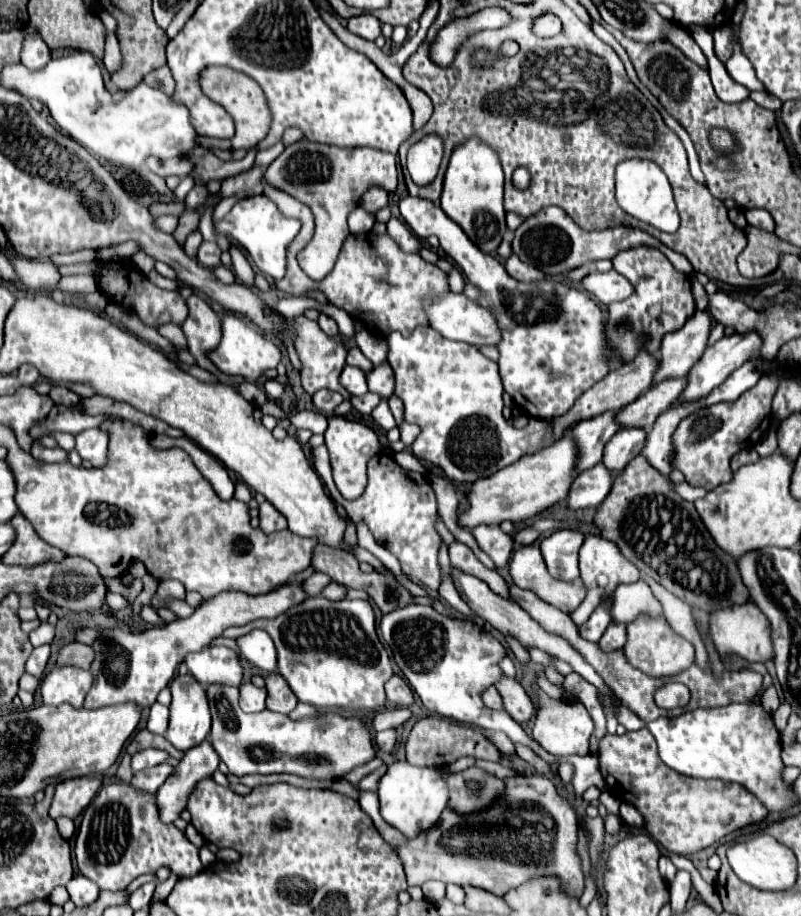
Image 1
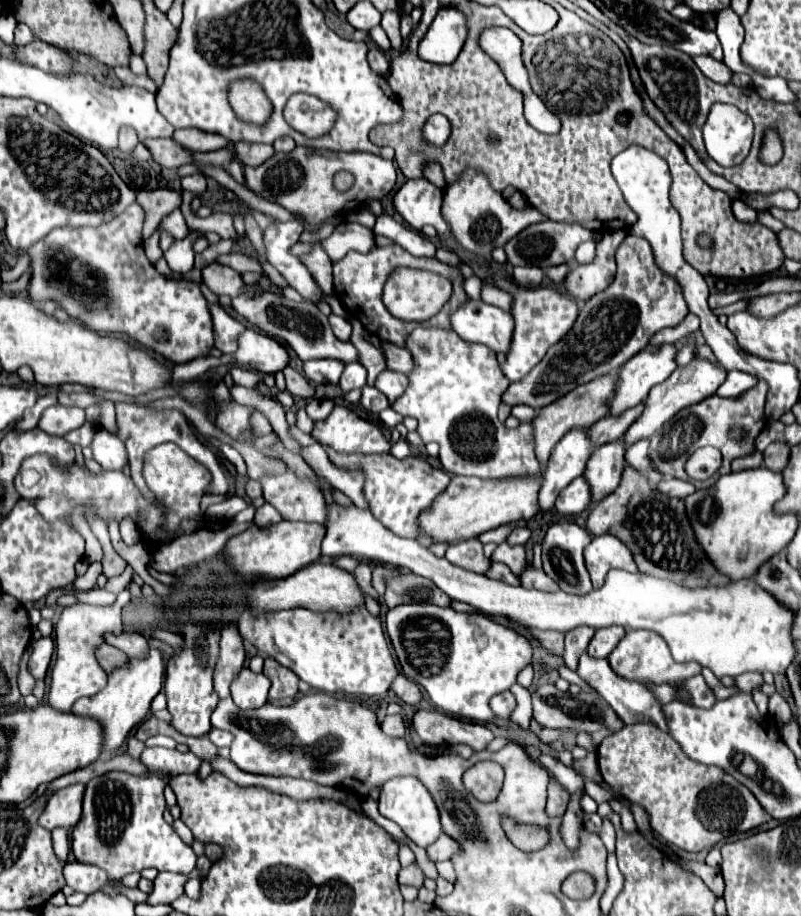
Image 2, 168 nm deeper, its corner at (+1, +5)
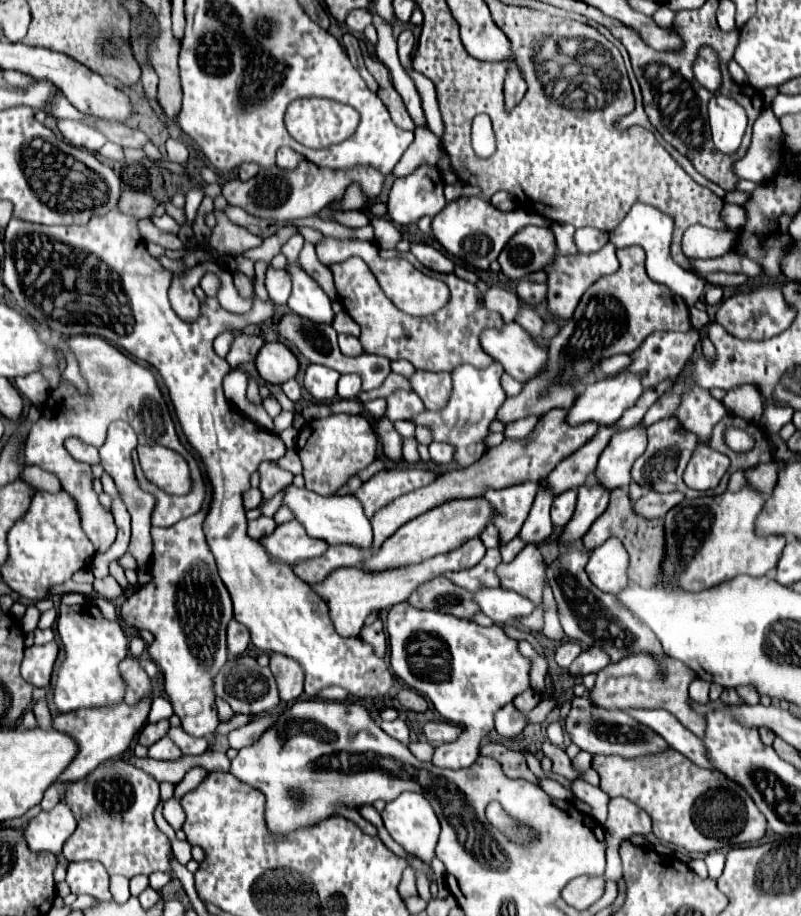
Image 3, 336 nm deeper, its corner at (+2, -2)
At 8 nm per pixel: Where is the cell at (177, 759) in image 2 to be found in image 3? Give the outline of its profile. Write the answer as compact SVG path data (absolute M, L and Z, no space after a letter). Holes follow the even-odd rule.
M167 735L167 737L163 737L161 741L157 741L155 745L149 747L149 757L169 761L169 759L179 759L181 757L181 751L179 751L177 745L173 745L173 741Z

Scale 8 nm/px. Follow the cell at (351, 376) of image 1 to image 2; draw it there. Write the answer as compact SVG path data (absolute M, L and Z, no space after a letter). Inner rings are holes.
M360 362L346 364L340 378L340 388L344 392L350 392L354 388L364 388L364 386L366 386L366 368Z

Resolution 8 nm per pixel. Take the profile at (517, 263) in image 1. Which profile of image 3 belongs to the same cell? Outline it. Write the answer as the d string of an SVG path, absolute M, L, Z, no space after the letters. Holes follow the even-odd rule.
M527 277L521 279L517 285L517 295L527 305L539 305L541 301L545 301L545 293L547 293L545 283L533 283Z

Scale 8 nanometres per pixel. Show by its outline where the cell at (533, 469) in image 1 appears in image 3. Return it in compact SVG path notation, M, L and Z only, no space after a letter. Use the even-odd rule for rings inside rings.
M457 499L457 501L449 501L445 505L439 505L439 507L431 509L429 513L419 515L417 519L405 523L401 529L397 529L379 547L379 551L373 557L369 557L361 565L363 565L363 569L367 573L375 573L375 571L387 571L387 569L397 569L397 567L421 563L421 561L431 559L435 555L449 553L457 545L461 545L465 539L481 535L485 525L491 521L491 515L493 515L493 509L489 507L489 503L485 499Z

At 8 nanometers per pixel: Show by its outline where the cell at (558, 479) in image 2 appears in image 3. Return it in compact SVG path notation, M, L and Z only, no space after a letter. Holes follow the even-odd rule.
M541 485L539 491L537 491L537 497L535 497L535 503L531 507L531 513L529 513L529 517L525 519L525 523L519 531L519 537L525 543L539 545L541 541L549 539L549 535L553 533L553 525L551 525L551 517L549 517L551 503L553 503L553 493L549 493Z

